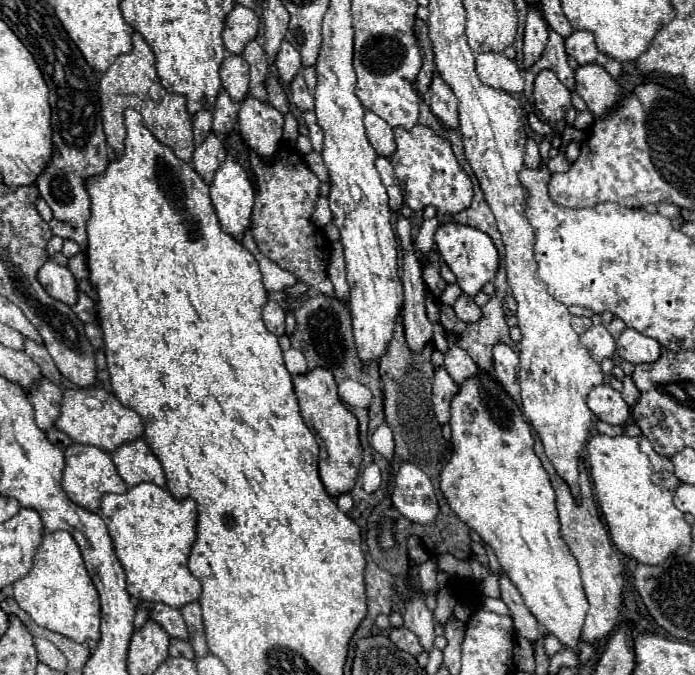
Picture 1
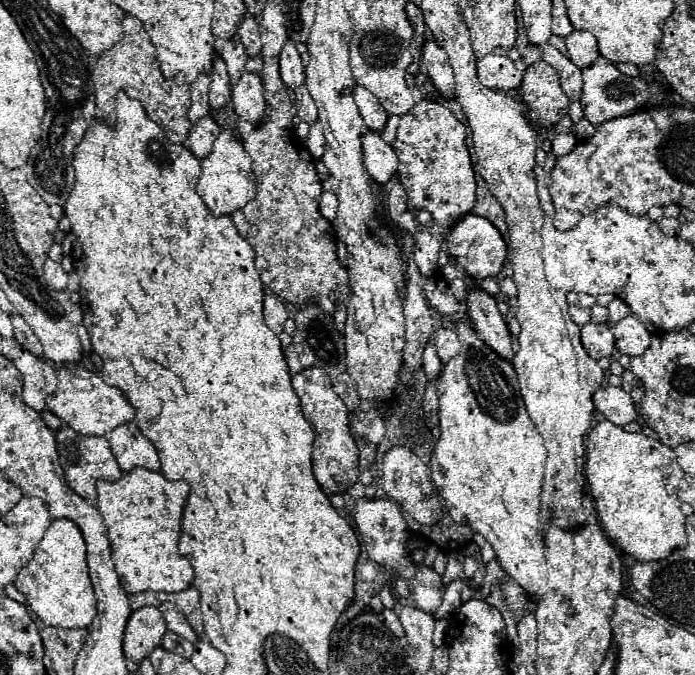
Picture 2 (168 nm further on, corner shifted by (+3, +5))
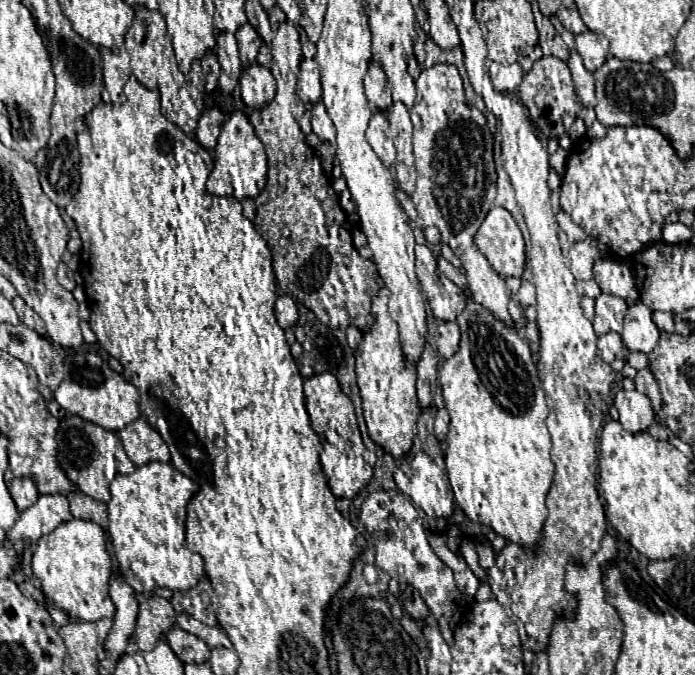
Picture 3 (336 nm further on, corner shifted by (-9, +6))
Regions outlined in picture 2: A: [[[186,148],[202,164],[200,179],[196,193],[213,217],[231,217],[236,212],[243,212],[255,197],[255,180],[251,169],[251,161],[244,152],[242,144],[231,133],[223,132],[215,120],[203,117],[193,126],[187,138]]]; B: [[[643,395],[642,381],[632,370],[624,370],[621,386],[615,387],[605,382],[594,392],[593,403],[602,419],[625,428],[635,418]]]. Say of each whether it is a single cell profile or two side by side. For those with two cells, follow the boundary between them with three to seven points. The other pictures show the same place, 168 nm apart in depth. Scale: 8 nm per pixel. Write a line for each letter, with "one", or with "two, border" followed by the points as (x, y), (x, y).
A: two, border (222, 131), (215, 140), (210, 153), (202, 162)
B: two, border (621, 385), (621, 388), (630, 397), (636, 408)

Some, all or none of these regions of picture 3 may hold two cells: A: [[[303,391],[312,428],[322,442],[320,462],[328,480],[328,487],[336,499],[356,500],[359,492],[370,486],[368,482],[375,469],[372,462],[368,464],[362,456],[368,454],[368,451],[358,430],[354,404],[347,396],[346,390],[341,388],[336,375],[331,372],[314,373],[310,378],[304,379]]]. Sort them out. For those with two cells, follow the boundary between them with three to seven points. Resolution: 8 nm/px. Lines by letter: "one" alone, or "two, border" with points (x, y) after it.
A: one

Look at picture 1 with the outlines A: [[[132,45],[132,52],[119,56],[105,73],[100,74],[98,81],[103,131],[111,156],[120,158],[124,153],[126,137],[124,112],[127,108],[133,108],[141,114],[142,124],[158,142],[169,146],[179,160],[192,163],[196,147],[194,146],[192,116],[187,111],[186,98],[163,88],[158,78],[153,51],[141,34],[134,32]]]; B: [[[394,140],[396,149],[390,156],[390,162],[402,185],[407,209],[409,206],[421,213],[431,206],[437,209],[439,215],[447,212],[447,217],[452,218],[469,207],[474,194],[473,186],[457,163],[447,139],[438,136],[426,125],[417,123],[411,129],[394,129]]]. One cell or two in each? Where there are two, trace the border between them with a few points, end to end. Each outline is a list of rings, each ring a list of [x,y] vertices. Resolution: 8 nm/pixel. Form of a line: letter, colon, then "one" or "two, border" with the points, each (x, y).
A: one
B: one

